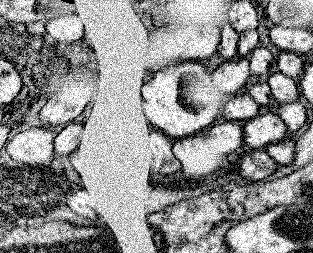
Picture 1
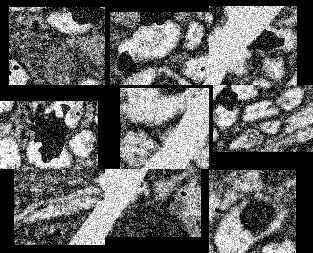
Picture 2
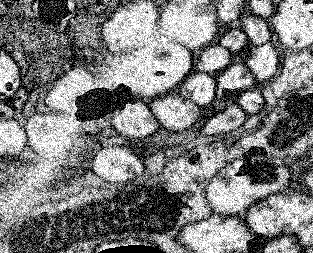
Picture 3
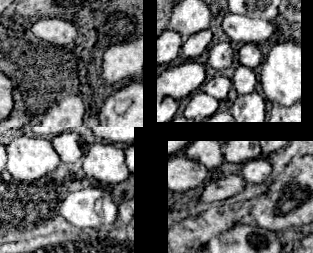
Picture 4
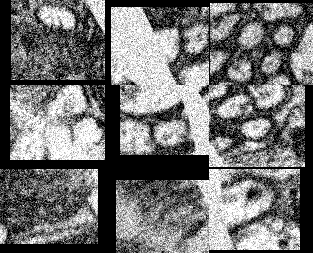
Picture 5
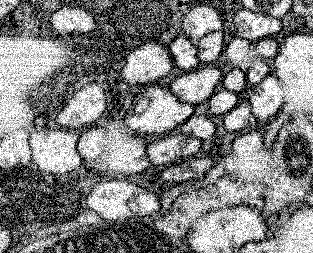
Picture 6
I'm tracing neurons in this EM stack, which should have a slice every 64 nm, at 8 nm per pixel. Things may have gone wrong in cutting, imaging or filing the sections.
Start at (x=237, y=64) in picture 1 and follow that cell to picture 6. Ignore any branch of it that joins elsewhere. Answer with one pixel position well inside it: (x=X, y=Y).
(x=192, y=88)

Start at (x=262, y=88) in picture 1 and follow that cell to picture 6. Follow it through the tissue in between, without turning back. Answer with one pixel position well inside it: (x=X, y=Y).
(x=235, y=80)

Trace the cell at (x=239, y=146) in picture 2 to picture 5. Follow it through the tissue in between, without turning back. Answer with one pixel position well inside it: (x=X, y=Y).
(x=221, y=144)

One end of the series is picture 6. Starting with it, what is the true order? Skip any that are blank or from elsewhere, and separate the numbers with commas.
6, 5, 4, 3, 2, 1

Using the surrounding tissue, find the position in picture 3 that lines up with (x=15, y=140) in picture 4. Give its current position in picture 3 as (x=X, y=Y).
(x=30, y=121)

